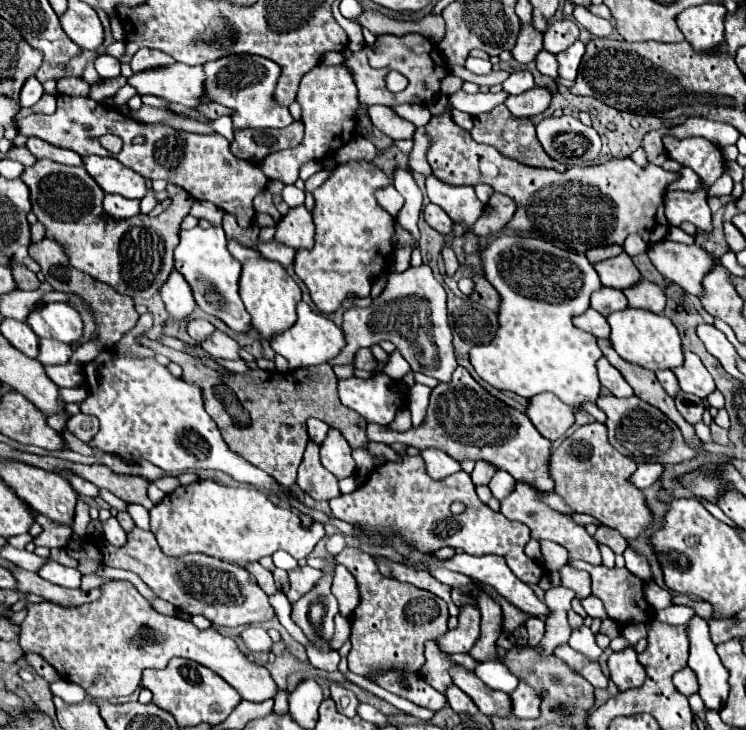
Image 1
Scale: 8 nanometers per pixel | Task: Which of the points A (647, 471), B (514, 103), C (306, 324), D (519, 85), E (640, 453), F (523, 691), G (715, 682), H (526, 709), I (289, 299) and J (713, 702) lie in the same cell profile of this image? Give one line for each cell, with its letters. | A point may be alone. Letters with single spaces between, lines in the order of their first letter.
A
B
C
D
E
F H
G J
I

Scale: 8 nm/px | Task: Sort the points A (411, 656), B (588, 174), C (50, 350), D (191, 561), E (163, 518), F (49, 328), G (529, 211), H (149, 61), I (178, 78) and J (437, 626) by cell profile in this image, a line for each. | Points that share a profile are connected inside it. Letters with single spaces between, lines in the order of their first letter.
A J
B G
C
D
E
F
H
I

